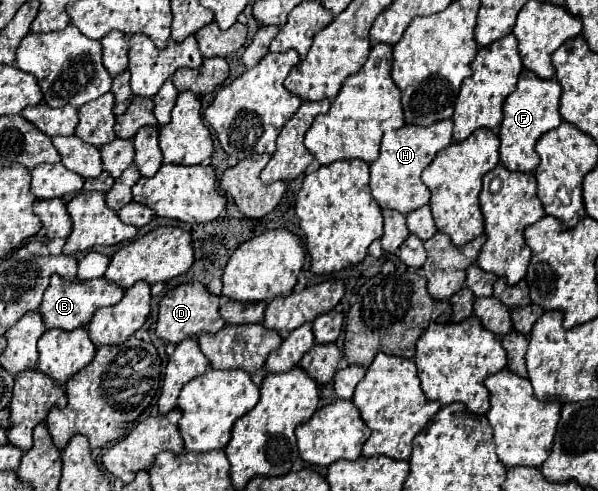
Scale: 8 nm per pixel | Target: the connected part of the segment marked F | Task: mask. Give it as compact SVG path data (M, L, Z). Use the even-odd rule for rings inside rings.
M529 69L521 71L515 91L505 99L503 123L499 127L501 163L509 171L527 171L529 173L539 165L539 155L535 153L535 143L543 133L559 127L559 123L561 123L559 97L561 97L561 85L555 79L539 79Z

